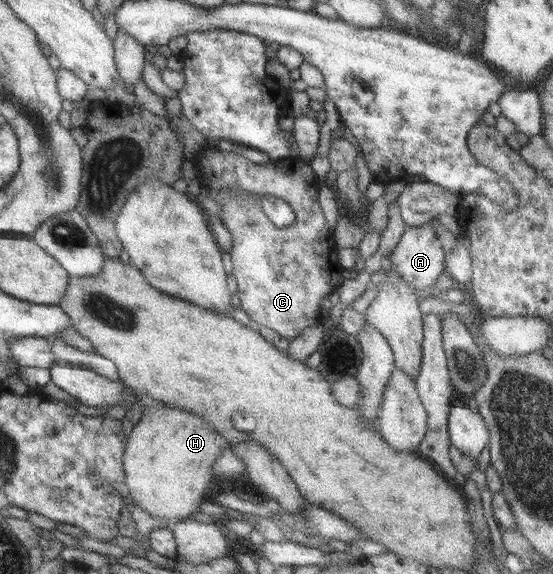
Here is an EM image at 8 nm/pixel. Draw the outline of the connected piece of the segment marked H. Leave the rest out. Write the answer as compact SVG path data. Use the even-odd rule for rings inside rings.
M152 400L135 426L126 452L127 497L141 508L145 508L153 518L161 520L163 524L176 526L181 520L188 519L191 514L197 512L199 504L203 503L209 480L214 478L213 464L217 463L217 459L223 455L223 451L227 451L227 448L229 441L201 415L165 401Z

